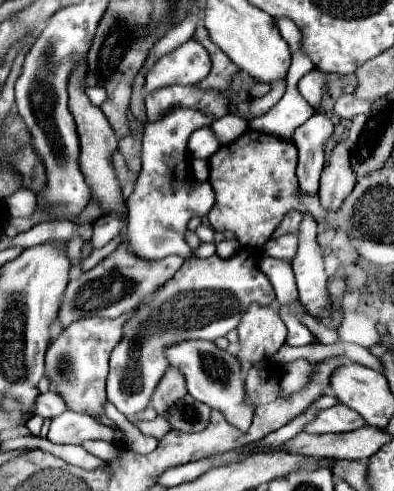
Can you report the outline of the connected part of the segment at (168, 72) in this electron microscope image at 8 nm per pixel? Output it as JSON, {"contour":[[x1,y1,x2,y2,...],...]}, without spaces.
{"contour":[[188,40,186,44,182,44,180,48,166,54,154,64,154,68,146,74,144,88,150,94,158,88,172,84,190,86,198,84,200,78,208,76,208,72,210,72,210,56,204,52,204,48,200,48,200,44]]}

